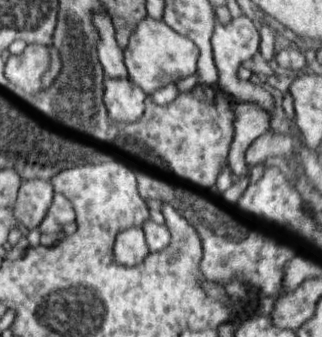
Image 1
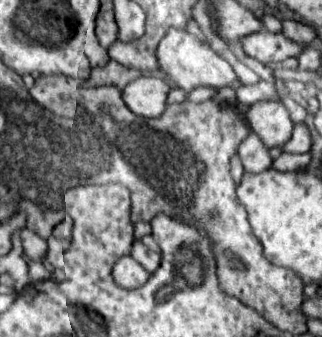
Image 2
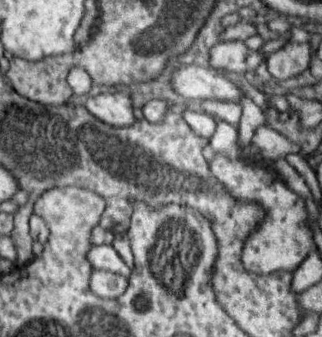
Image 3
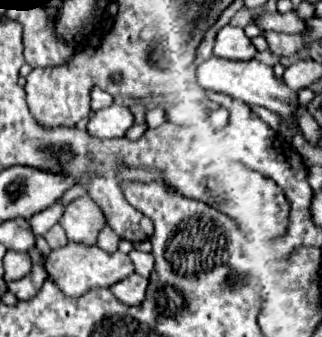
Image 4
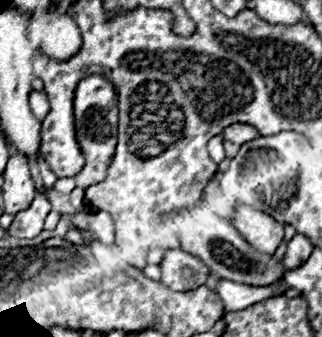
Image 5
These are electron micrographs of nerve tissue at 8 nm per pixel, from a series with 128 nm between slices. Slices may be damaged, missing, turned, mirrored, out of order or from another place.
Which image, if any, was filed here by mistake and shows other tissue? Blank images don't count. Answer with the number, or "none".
none

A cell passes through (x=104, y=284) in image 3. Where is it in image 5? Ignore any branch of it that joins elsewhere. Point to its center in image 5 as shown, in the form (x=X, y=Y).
(x=237, y=132)

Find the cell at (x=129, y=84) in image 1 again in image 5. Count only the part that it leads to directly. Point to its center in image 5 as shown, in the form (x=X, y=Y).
(x=181, y=270)

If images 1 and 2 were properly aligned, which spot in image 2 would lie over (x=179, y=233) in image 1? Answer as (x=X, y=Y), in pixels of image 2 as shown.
(x=180, y=259)

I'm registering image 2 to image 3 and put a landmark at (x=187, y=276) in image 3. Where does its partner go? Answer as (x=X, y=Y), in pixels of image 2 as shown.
(x=210, y=267)

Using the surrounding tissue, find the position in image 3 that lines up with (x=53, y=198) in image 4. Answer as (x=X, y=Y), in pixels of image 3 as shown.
(x=34, y=185)

